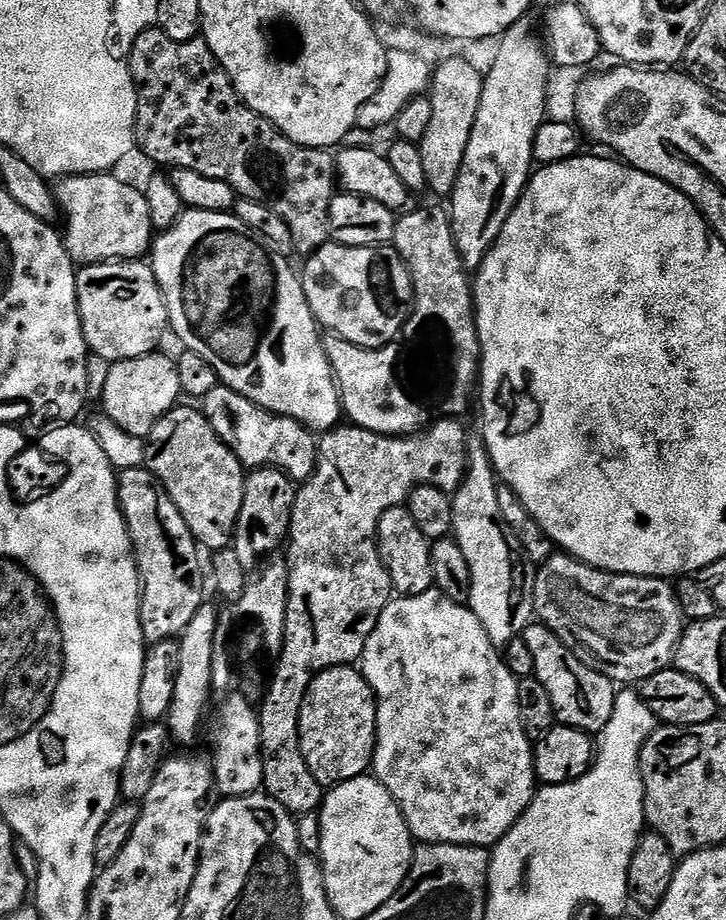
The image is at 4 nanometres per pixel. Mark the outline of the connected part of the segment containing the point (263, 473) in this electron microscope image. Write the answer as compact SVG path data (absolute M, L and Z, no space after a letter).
M257 468L247 473L242 514L238 514L234 537L236 553L238 558L242 558L242 566L246 570L259 569L265 557L279 553L276 551L279 548L281 551L285 547L297 491L297 485L286 473L278 471L277 468Z

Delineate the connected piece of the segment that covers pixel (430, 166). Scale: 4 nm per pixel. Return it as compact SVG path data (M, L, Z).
M456 56L453 60L444 60L440 65L435 65L430 89L434 115L419 143L431 195L451 197L462 170L462 158L466 158L466 146L470 146L470 134L474 130L474 118L482 102L483 89L484 76L470 61Z

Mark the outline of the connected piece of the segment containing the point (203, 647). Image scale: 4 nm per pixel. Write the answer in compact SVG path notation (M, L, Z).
M205 602L194 616L190 626L179 636L178 678L174 686L174 702L166 717L166 727L171 739L180 744L192 744L200 732L200 723L204 720L204 711L208 708L208 699L214 696L212 691L212 663L214 662L214 634L218 631L216 608L212 602Z

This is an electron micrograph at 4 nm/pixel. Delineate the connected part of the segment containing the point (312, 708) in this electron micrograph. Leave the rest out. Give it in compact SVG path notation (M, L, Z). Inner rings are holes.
M359 667L327 668L314 677L302 702L298 734L302 758L320 784L350 782L371 769L376 749L376 695Z

